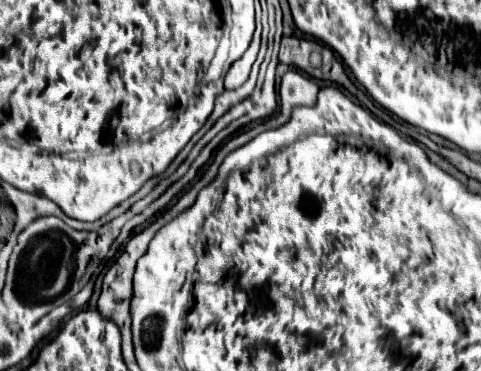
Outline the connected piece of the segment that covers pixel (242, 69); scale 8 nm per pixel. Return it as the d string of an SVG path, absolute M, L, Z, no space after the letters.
M261 26L257 28L257 32L255 32L255 36L253 36L253 42L251 42L251 46L247 48L247 52L245 52L237 62L233 62L233 66L229 68L229 72L227 72L227 76L225 76L225 88L227 88L227 90L235 90L235 88L239 88L239 86L245 84L245 80L249 78L251 66L253 66L253 62L257 60L259 46L261 46Z

